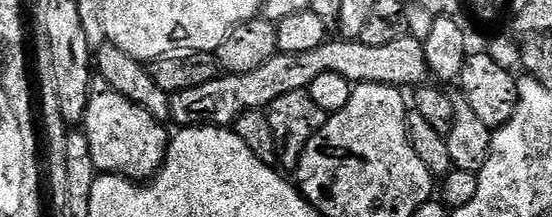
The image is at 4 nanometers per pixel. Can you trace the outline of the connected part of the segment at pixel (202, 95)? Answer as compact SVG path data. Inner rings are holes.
M340 36L334 38L334 42L333 39L327 40L319 44L319 48L311 48L311 52L279 52L271 56L267 64L252 72L222 73L215 80L207 80L207 84L199 84L199 88L187 88L187 92L174 94L169 99L169 118L177 128L229 128L236 118L243 116L243 112L265 110L272 102L279 100L279 96L287 96L287 92L308 91L311 80L315 80L315 76L323 76L323 72L336 72L350 84L370 82L398 88L416 88L430 77L422 39L406 36L391 40L391 44L372 45Z

